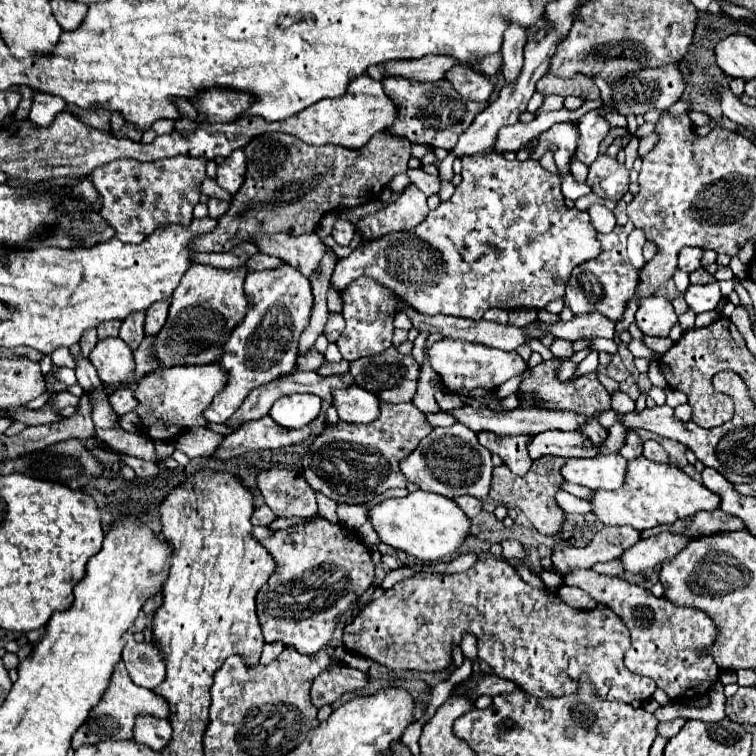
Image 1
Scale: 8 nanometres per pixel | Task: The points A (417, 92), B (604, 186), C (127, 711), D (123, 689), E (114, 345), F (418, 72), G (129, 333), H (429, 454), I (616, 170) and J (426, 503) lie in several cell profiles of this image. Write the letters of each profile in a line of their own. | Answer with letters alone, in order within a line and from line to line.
A
B I
C D
E
F
G
H
J

